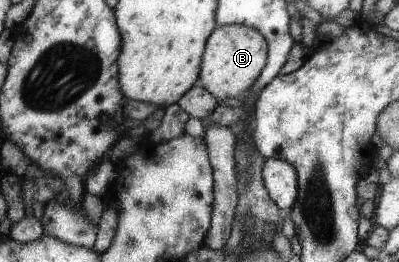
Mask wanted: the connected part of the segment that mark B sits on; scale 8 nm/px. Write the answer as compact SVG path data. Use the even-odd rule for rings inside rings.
M243 25L217 26L205 41L195 86L215 99L216 106L229 98L245 97L266 63L265 39L255 30Z

